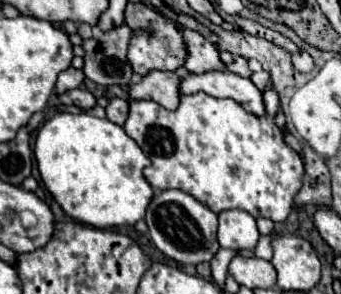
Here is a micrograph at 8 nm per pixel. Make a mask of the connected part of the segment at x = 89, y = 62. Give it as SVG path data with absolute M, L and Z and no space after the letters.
M121 25L87 39L83 43L83 73L97 85L129 85L133 67L127 61L127 49L133 33L137 31L133 31L129 25Z

